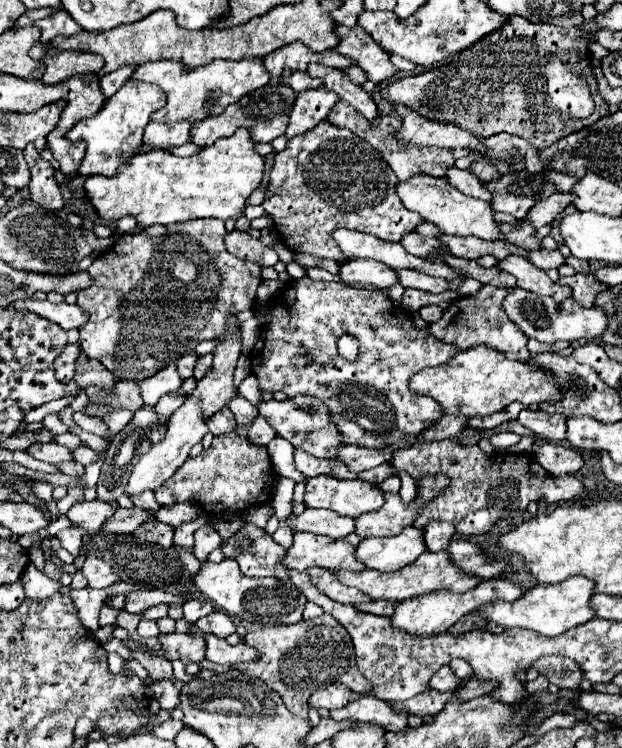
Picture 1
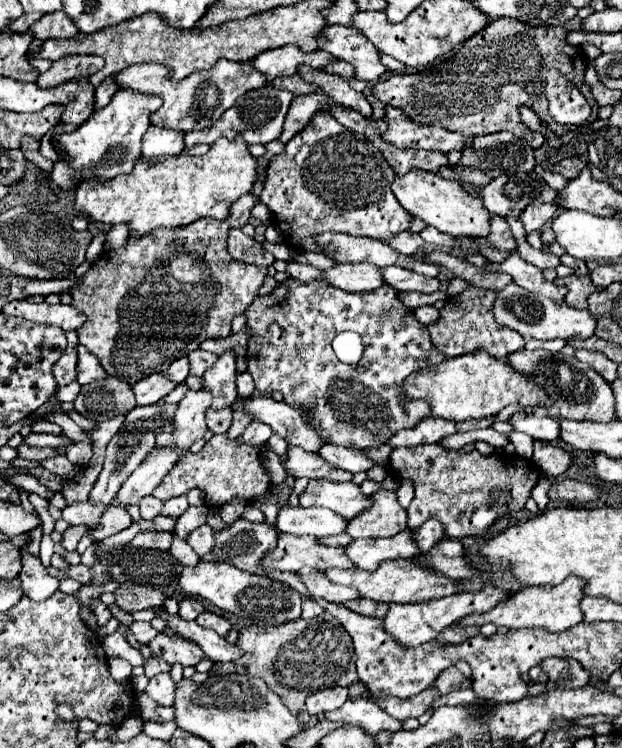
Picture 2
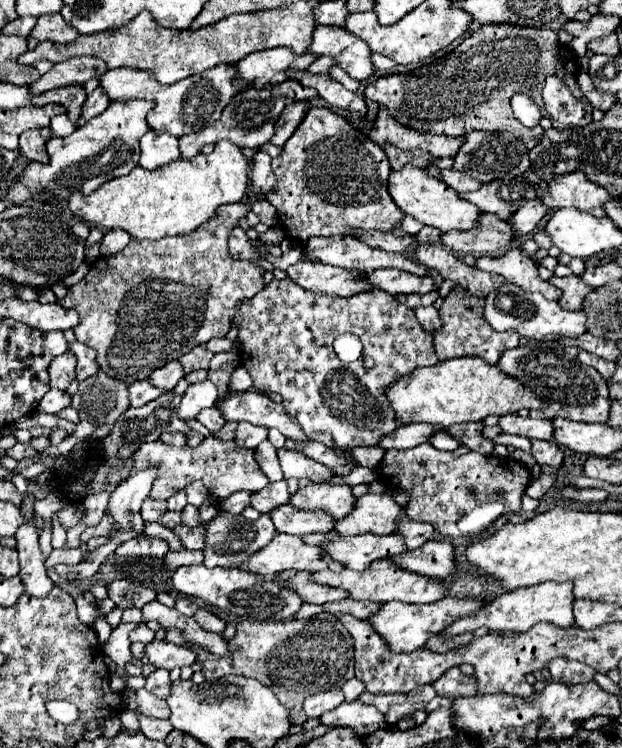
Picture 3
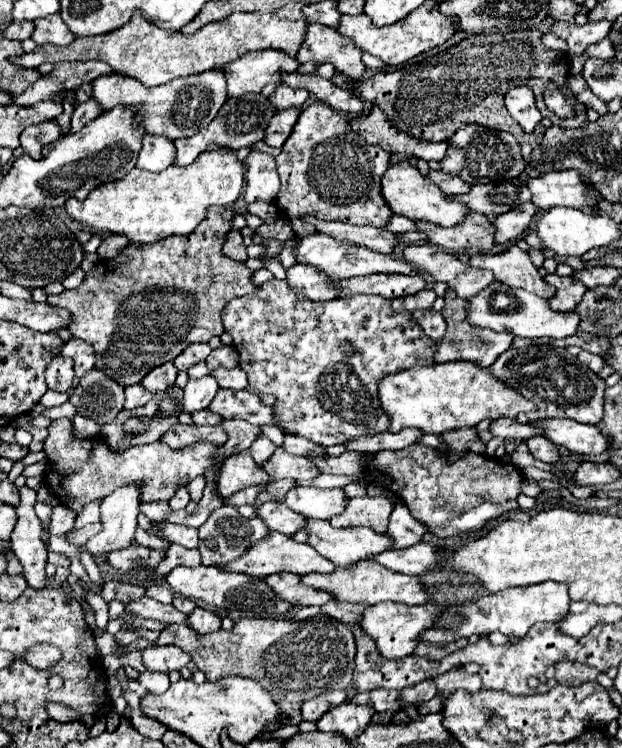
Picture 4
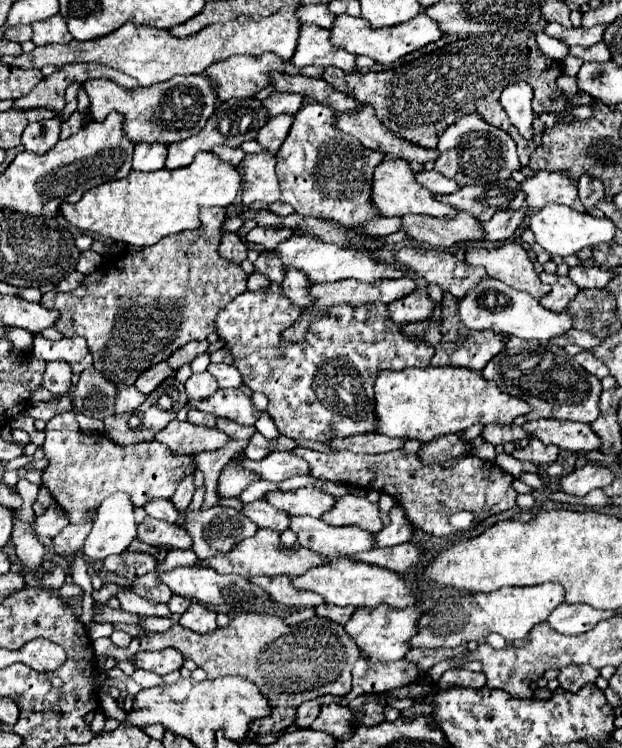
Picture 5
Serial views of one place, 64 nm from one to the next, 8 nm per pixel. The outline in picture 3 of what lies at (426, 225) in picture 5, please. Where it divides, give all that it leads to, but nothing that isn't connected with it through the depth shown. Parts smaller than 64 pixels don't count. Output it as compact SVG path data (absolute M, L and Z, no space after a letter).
M482 214L480 228L472 232L446 232L442 234L442 244L454 248L456 254L486 254L498 256L506 252L512 244L512 230L508 222L494 214Z

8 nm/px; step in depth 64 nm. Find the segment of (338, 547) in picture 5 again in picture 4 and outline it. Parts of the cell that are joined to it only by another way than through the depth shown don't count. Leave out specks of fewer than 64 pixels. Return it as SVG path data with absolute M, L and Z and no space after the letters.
M312 520L306 530L310 534L308 544L312 544L336 566L354 566L360 560L372 558L386 550L394 550L394 542L390 536L376 534L370 528L336 530L330 526L330 522Z

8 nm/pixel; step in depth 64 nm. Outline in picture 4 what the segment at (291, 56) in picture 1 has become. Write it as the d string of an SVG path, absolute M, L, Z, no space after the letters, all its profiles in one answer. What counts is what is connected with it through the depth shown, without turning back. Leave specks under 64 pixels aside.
M282 50L248 52L226 66L228 94L242 96L248 92L260 92L266 84L280 84L282 64L288 58Z

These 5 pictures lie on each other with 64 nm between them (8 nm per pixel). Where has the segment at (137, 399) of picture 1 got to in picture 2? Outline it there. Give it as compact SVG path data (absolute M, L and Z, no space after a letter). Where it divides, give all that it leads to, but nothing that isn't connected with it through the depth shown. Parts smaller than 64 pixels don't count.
M108 378L104 386L102 382L100 384L92 382L82 386L74 406L84 418L94 420L94 406L126 406L126 410L132 410L136 408L136 398L128 382L118 378Z

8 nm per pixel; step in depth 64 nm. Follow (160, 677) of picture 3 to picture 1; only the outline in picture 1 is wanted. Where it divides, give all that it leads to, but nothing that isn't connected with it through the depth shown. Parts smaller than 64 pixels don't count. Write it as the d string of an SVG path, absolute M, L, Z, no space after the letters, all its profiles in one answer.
M168 680L154 682L152 684L152 692L154 692L160 708L164 708L164 710L172 710L172 708L176 708L180 704L180 698L178 698L180 690L172 682L168 682Z

